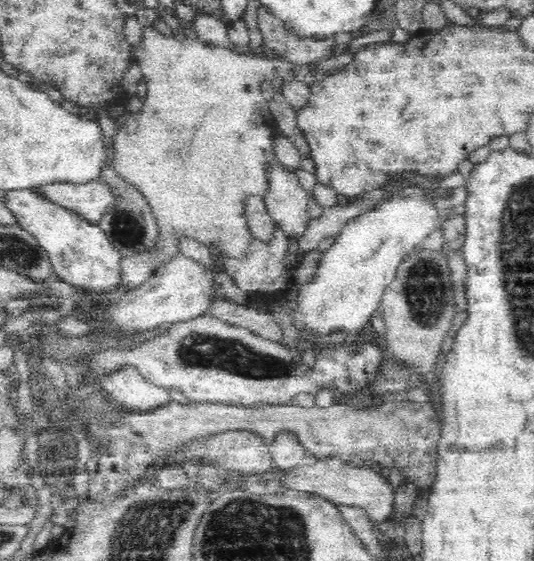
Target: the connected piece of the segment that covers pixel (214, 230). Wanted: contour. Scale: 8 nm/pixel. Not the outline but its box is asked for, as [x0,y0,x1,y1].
[109,27,355,292]

